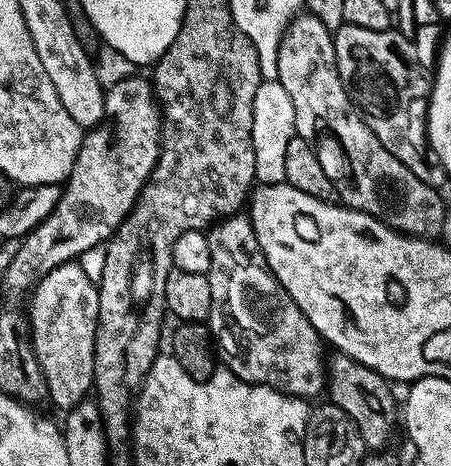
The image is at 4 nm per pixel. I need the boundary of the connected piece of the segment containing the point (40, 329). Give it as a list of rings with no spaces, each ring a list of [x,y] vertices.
[[[77,261],[52,268],[29,295],[30,340],[48,384],[48,398],[68,412],[94,385],[94,341],[98,327],[98,288]]]

